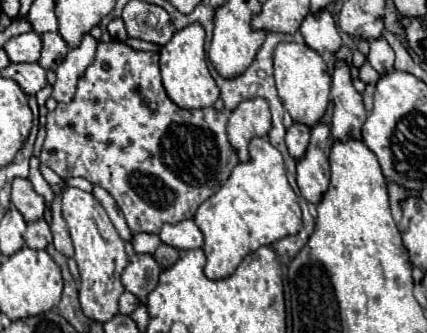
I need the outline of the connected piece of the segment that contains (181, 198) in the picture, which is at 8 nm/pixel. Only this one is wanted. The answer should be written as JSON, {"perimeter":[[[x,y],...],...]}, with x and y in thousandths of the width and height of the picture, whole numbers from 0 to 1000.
{"perimeter":[[[279,120],[232,126],[222,186],[185,234],[180,276],[176,276],[171,300],[157,306],[157,312],[138,306],[133,324],[110,342],[110,378],[105,384],[110,384],[110,408],[105,408],[91,480],[105,498],[115,498],[124,517],[133,517],[148,541],[162,535],[162,529],[194,529],[208,547],[241,559],[269,595],[269,607],[283,625],[283,637],[293,643],[297,679],[302,679],[302,691],[311,703],[316,697],[358,697],[358,703],[372,703],[372,691],[377,691],[377,679],[386,667],[410,673],[410,667],[452,655],[457,631],[466,625],[466,613],[475,613],[489,589],[499,589],[518,565],[518,553],[536,535],[536,517],[541,517],[541,505],[536,505],[536,468],[546,462],[546,444],[541,444],[541,432],[532,420],[532,348],[527,348],[527,336],[508,336],[499,318],[494,324],[471,324],[471,330],[429,330],[429,324],[419,324],[405,300],[396,300],[396,288],[391,288],[391,276],[386,276],[386,264],[377,252],[372,156],[326,156],[326,150],[311,150],[311,144],[302,144],[297,132],[288,132]]]}

